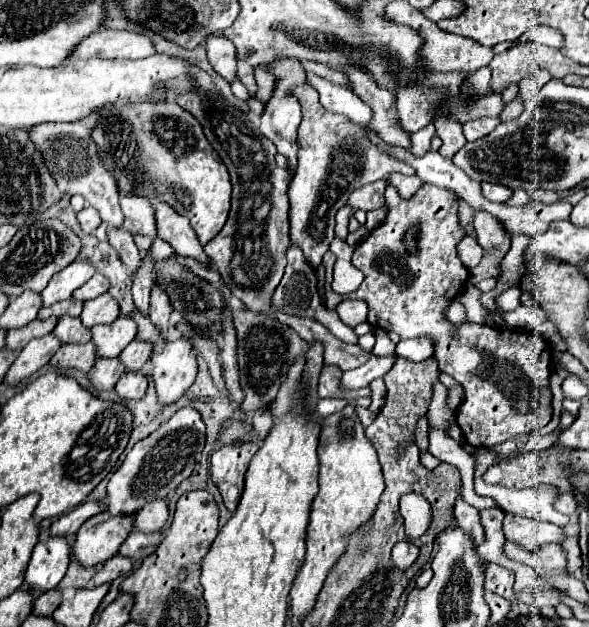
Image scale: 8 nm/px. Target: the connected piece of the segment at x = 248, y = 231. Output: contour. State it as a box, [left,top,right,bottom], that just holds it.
[176,84,370,372]

